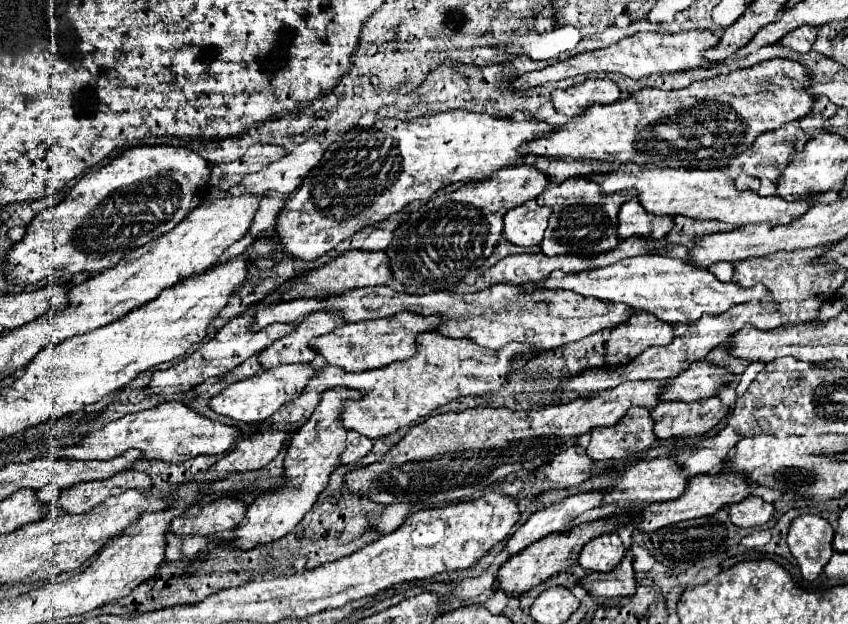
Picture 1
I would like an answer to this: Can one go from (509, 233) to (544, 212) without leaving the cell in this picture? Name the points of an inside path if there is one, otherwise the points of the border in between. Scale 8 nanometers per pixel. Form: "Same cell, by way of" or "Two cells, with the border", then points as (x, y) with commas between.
Same cell, by way of (529, 225), (539, 220)

